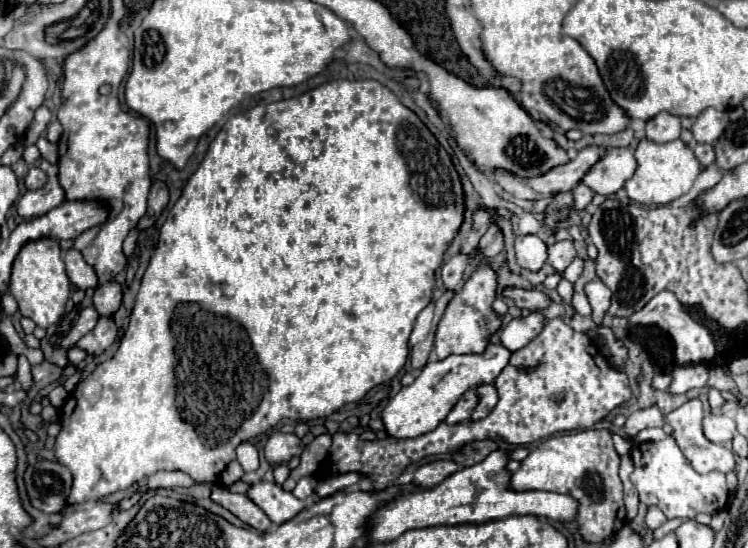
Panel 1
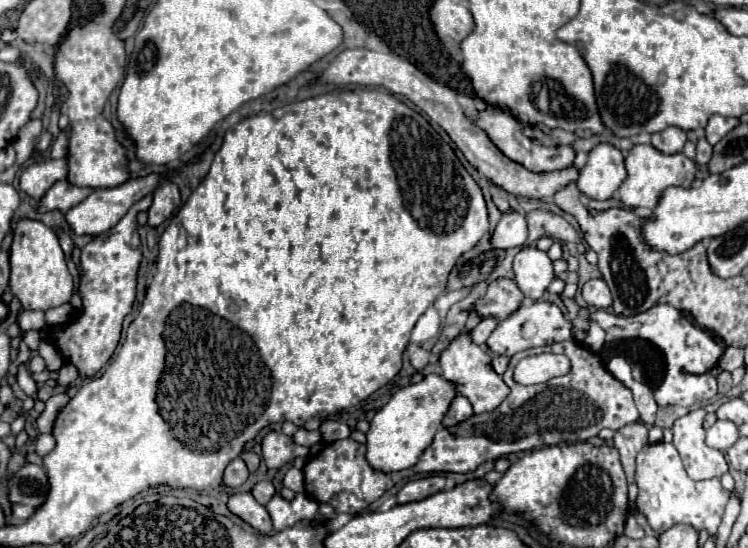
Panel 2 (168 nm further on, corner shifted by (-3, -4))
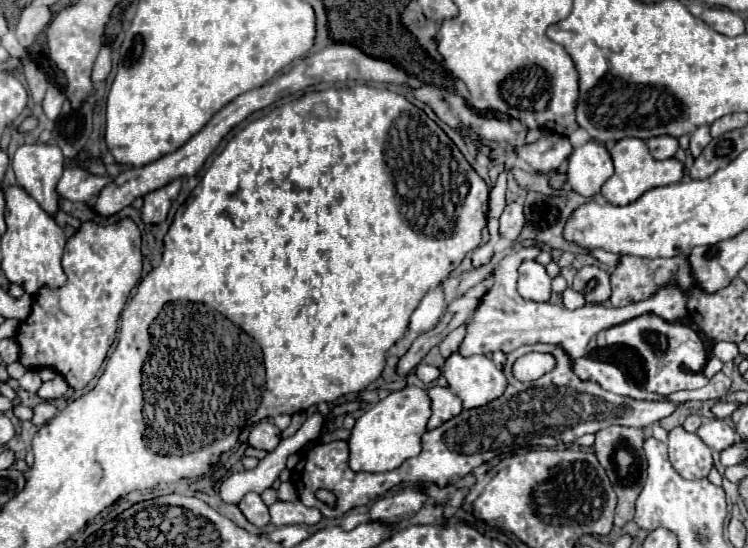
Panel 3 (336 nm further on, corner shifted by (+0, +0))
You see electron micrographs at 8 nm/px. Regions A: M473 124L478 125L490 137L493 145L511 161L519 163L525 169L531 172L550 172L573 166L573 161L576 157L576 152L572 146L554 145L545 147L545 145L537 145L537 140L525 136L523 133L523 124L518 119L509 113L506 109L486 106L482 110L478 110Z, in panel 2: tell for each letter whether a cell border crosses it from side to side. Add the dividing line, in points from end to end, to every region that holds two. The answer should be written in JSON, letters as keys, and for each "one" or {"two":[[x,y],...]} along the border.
{"A":"one"}

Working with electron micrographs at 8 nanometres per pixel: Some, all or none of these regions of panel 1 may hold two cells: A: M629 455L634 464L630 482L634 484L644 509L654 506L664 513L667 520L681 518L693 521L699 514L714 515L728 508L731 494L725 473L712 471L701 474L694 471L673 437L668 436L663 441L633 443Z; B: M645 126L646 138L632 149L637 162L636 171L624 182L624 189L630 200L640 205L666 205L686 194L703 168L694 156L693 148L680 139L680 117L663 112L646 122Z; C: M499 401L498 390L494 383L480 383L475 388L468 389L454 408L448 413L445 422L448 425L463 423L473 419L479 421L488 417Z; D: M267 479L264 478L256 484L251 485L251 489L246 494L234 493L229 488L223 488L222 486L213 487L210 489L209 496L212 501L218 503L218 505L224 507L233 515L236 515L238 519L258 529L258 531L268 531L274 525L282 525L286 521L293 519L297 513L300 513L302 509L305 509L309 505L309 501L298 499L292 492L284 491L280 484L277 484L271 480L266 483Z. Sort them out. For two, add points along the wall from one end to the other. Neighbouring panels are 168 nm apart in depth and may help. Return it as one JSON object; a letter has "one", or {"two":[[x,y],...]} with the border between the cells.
{"A":"one","B":{"two":[[646,138],[658,143],[679,138]]},"C":{"two":[[474,388],[476,403],[469,416],[470,418]]},"D":{"two":[[244,494],[250,497],[272,522]]}}

